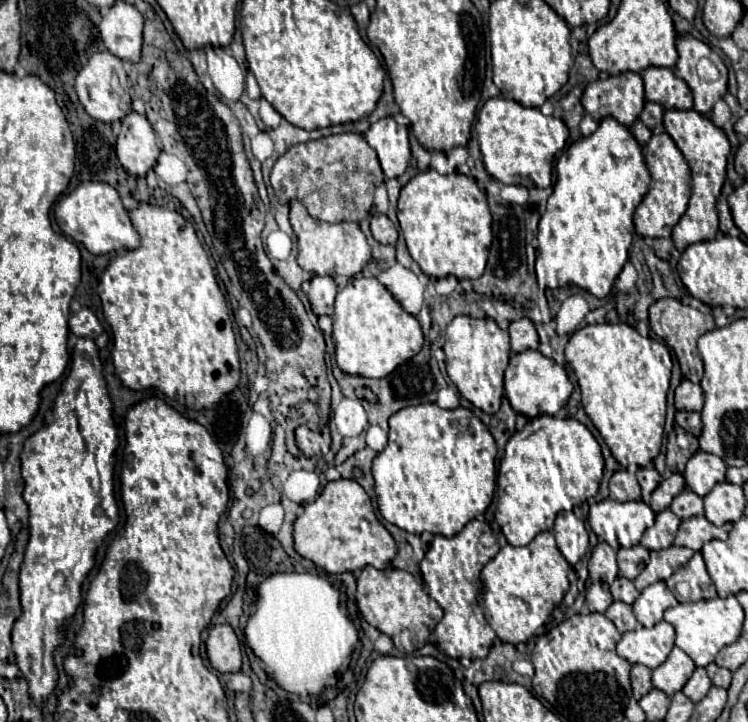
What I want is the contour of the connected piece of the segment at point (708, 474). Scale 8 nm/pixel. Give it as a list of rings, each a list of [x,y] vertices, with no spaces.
[[[697,451],[689,459],[683,477],[687,481],[687,487],[693,493],[697,493],[699,497],[705,497],[717,483],[725,481],[725,471],[727,471],[727,465],[725,461],[721,461],[721,457],[705,451]]]

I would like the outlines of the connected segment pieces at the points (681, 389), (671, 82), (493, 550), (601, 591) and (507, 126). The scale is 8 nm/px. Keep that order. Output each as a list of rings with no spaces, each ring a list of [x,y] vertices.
[[[683,379],[675,389],[675,407],[677,411],[701,411],[703,407],[703,389],[689,379]]]
[[[649,67],[641,73],[645,99],[659,103],[663,109],[693,109],[693,97],[685,81],[677,79],[667,67]]]
[[[475,519],[469,521],[469,525],[465,525],[465,529],[451,539],[435,535],[429,551],[425,553],[425,559],[421,561],[423,585],[427,593],[445,611],[441,623],[435,627],[437,645],[445,655],[453,659],[461,659],[461,657],[485,659],[495,639],[495,631],[489,627],[487,619],[483,617],[483,609],[479,607],[479,599],[477,599],[477,591],[479,591],[477,585],[481,585],[479,573],[483,565],[489,563],[499,551],[497,543],[493,547],[485,547],[479,541],[481,533],[487,533],[489,529],[491,527],[485,521]]]
[[[593,583],[587,591],[585,603],[587,603],[589,611],[605,613],[605,609],[613,603],[613,595],[609,593],[609,587],[605,583]]]
[[[495,97],[481,107],[475,129],[485,169],[493,179],[527,189],[551,187],[555,155],[565,147],[569,137],[569,129],[561,119],[547,117],[535,107],[527,109],[513,99]]]

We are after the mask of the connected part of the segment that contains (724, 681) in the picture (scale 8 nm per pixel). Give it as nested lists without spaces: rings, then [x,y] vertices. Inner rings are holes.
[[[711,663],[711,665],[707,665],[705,667],[705,671],[707,671],[707,675],[709,675],[709,679],[711,679],[711,683],[715,685],[715,687],[723,687],[723,689],[727,689],[729,685],[731,685],[731,671],[729,669],[721,669],[721,667],[717,667],[715,663]]]

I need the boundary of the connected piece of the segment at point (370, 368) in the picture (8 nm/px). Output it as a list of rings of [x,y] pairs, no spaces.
[[[351,277],[345,287],[339,289],[335,299],[335,313],[333,313],[333,339],[335,339],[335,359],[343,373],[353,377],[369,377],[369,379],[383,379],[399,365],[415,357],[423,347],[423,331],[417,319],[393,299],[393,295],[375,279],[375,277]]]

